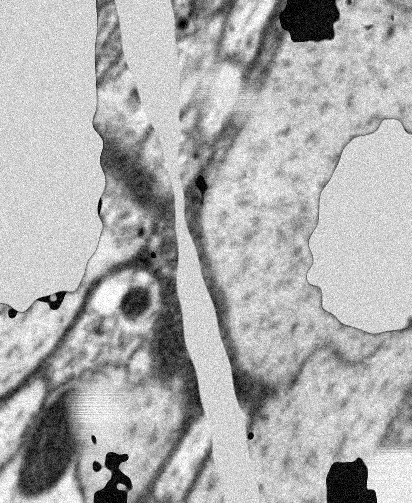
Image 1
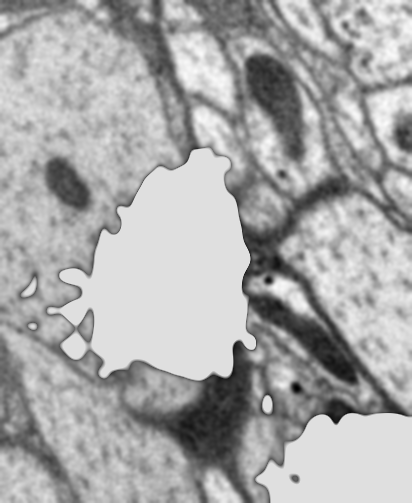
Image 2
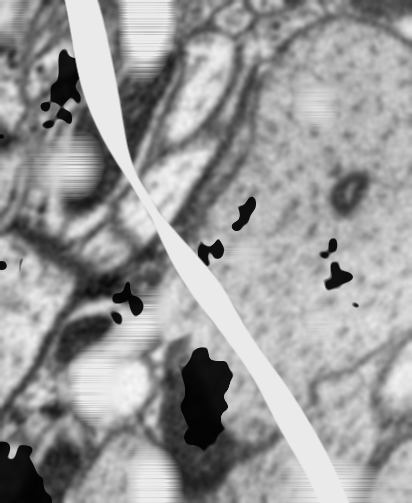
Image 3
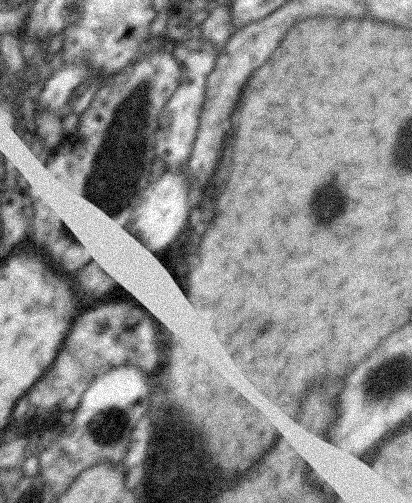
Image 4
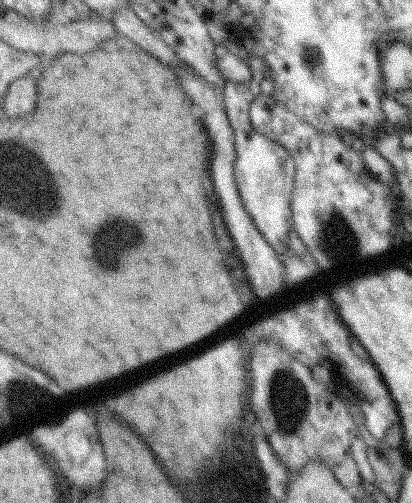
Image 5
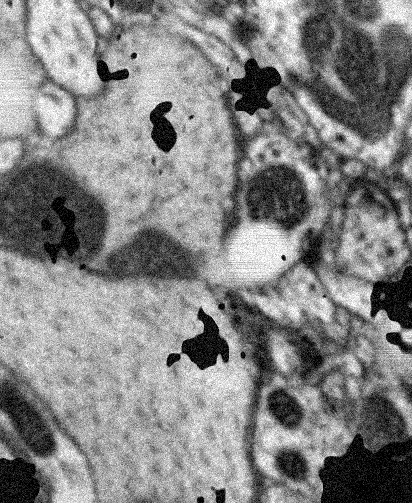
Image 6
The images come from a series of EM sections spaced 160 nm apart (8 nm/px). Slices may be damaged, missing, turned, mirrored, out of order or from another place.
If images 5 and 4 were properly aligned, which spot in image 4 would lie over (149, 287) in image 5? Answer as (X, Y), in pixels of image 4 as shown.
(277, 264)

